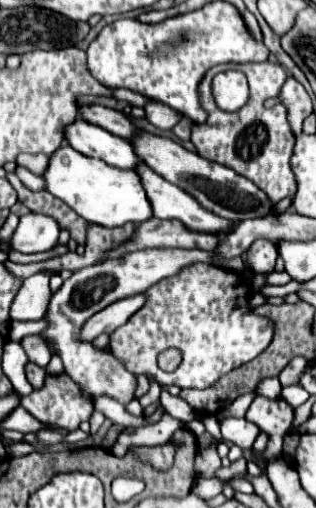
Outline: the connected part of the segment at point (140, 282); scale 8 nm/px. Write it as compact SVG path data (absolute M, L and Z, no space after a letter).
M140 249L134 253L126 253L124 257L118 259L108 259L92 267L84 267L72 273L70 279L62 283L62 287L52 295L50 305L48 305L48 315L46 319L50 321L50 329L44 333L44 339L54 341L54 349L64 361L66 373L74 379L80 381L80 385L90 393L92 399L98 395L110 395L122 405L134 399L134 389L136 389L136 377L128 373L122 363L108 351L98 351L94 349L92 343L82 343L78 341L78 329L96 313L102 311L106 305L144 293L148 287L158 283L160 279L166 279L178 271L182 271L188 265L194 263L210 263L222 269L230 269L234 273L244 271L244 263L240 257L232 259L220 259L214 257L212 251L202 251L202 249Z

